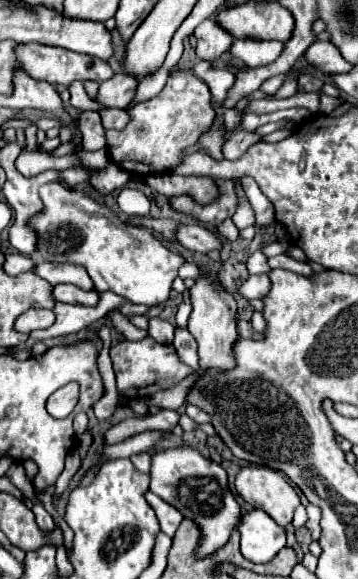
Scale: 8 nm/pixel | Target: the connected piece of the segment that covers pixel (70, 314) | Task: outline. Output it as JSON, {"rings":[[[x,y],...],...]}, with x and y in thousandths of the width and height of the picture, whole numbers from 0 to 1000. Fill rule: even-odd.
{"rings":[[[293,503],[293,506],[288,506],[288,513],[277,516],[277,523],[271,523],[265,530],[232,530],[232,527],[182,527],[182,523],[154,523],[154,534],[148,534],[148,537],[154,537],[154,544],[159,544],[154,558],[148,558],[137,568],[120,568],[120,572],[92,572],[92,575],[87,575],[87,585],[120,589],[120,585],[142,585],[142,582],[165,582],[165,579],[209,575],[209,572],[221,572],[221,568],[232,568],[232,565],[249,565],[254,558],[277,554],[282,547],[293,547],[304,534],[338,530],[338,527],[349,527],[349,523],[366,523],[366,520],[332,516],[332,513],[327,513],[321,506],[310,506],[310,503]]]}

